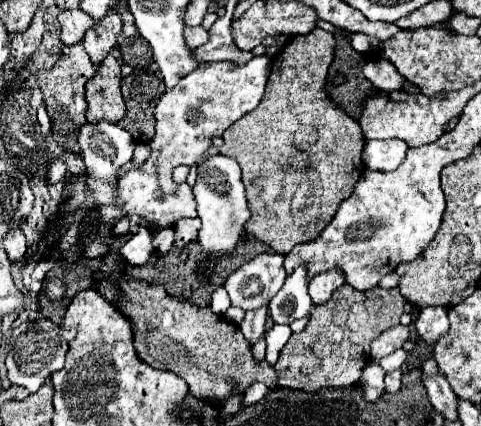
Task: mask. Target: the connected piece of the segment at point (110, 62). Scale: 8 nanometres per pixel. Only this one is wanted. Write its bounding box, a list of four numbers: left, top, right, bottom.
[86,55,126,123]

